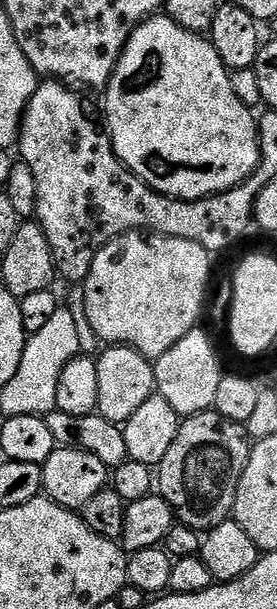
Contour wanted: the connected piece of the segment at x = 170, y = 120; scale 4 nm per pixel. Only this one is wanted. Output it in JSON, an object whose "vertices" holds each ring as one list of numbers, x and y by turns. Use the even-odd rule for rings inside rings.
{"vertices":[[166,16,145,18,139,23,136,30,127,35,127,43,117,60,117,68,113,72,109,84,105,87,106,94,107,122,105,121,105,129,111,136,116,156,145,185,154,188,158,194,163,194,167,198,180,198,186,202,192,202,198,198,208,198,241,185,257,168,259,163,259,124,256,115,251,115,254,114,252,107,241,104,241,100,237,100,237,92,233,92,233,84,227,65,223,63,221,56,217,56,214,44,202,34,194,34,192,30,181,28,181,24,177,24,171,18]]}

